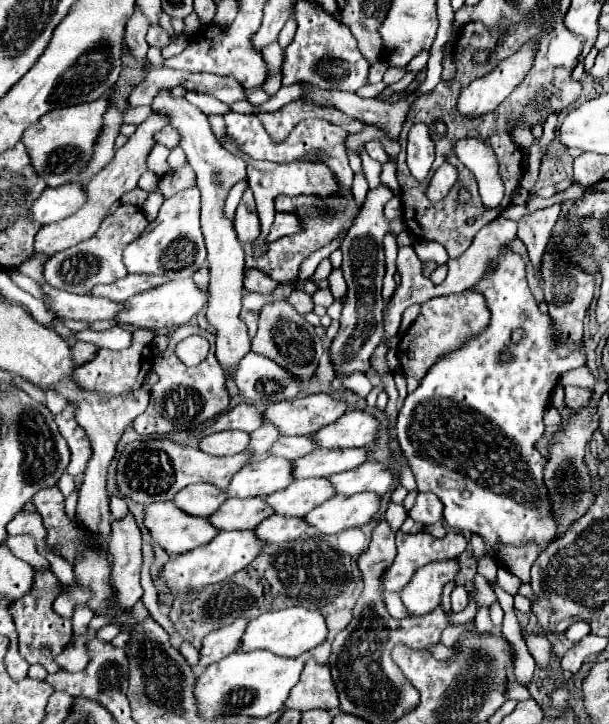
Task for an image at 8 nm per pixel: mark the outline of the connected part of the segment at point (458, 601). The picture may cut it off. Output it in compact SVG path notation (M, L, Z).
M458 585L454 591L452 591L452 611L462 611L464 607L468 605L468 595L466 595L466 589L462 585Z

